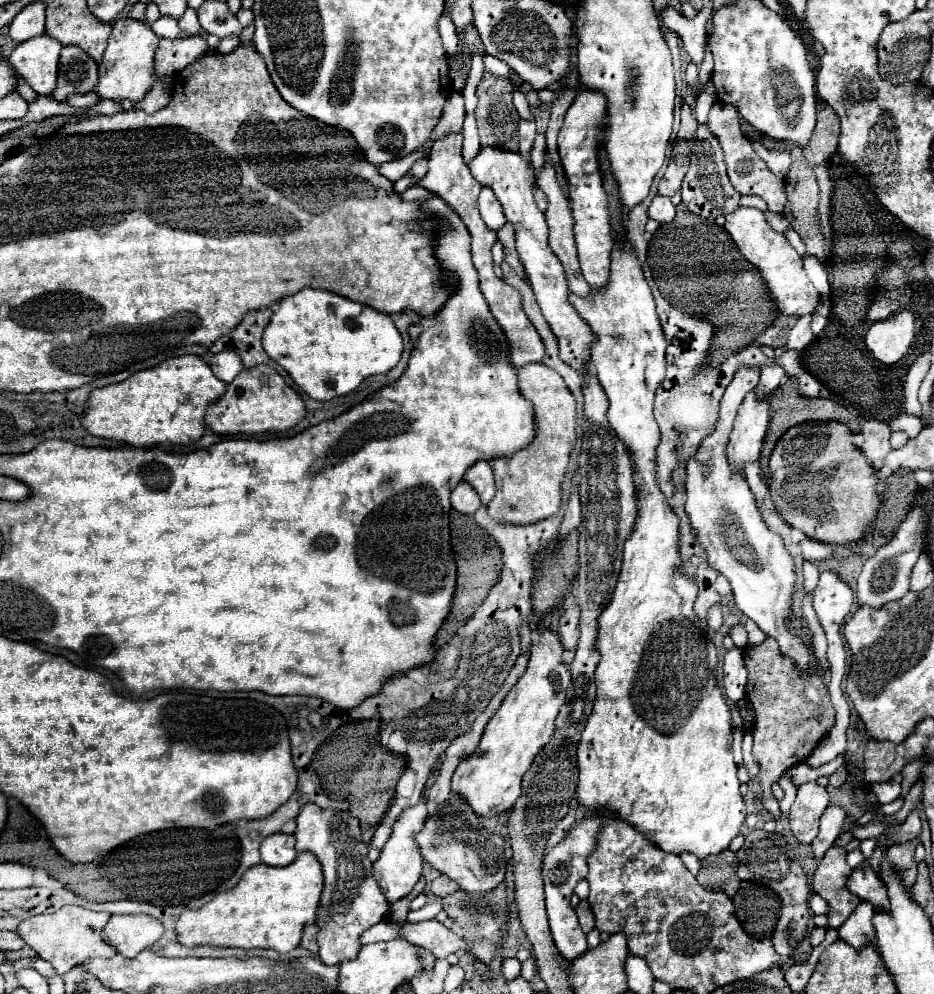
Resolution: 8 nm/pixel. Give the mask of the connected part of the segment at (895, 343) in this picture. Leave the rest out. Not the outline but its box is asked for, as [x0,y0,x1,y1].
[867,309,915,365]

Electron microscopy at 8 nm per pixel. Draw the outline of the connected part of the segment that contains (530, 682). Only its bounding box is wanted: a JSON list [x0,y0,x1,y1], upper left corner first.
[451,629,571,817]

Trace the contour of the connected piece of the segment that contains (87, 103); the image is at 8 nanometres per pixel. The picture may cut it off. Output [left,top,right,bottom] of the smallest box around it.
[69,93,99,107]

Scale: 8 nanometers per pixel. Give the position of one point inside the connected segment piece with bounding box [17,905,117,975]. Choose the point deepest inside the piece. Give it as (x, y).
(73, 934)

